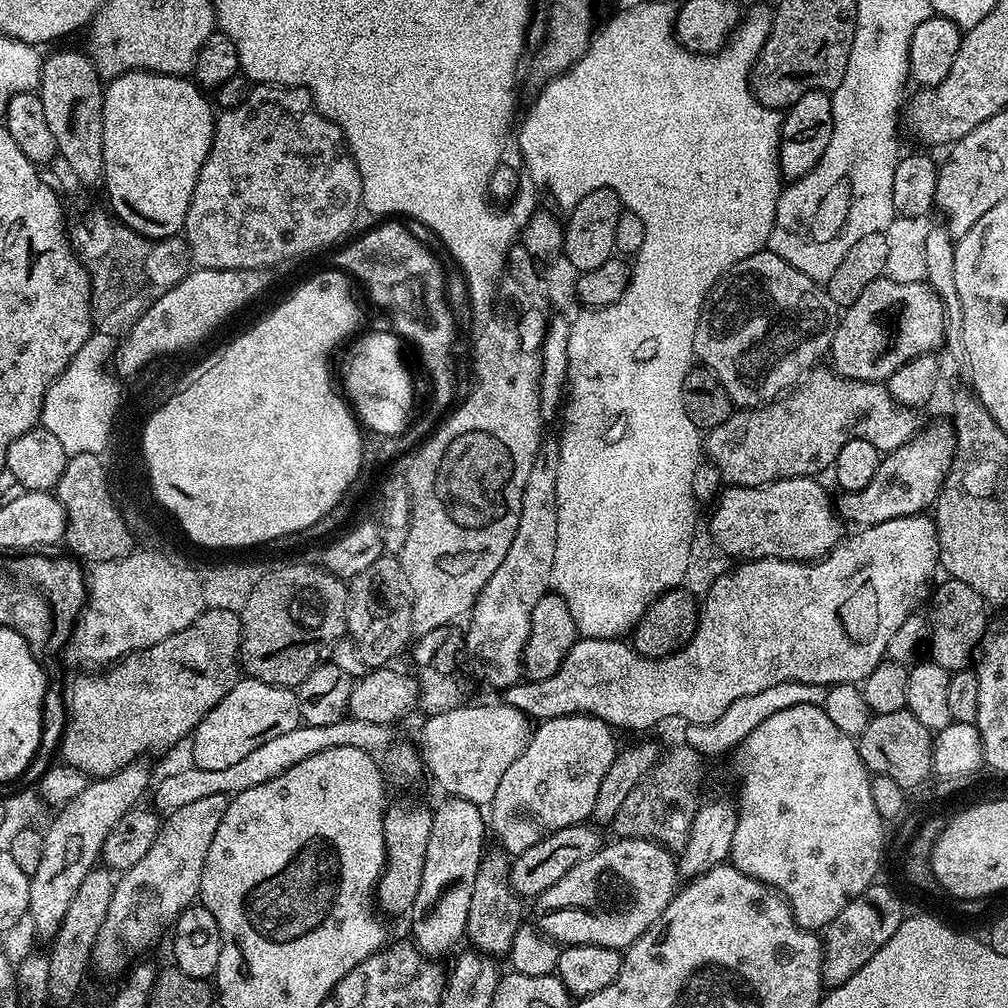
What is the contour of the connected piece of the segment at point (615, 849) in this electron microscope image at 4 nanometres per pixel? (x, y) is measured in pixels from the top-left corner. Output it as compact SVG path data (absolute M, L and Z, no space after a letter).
M616 838L613 841L613 844L605 843L590 858L578 862L578 866L574 866L574 870L566 870L566 874L562 874L562 878L558 878L558 882L554 882L554 886L550 886L550 890L546 890L539 901L540 908L544 913L540 916L538 927L545 936L555 940L557 945L593 944L594 946L626 950L660 917L662 910L666 910L666 906L676 895L678 891L678 883L676 884L676 880L678 881L678 860L663 844L657 844L654 840L634 840L631 838Z

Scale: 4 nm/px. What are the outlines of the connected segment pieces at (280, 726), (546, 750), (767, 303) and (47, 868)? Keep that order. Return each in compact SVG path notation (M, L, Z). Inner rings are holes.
M242 678L218 706L200 719L200 725L190 737L191 763L202 770L226 770L228 766L234 766L234 762L242 762L246 754L258 750L264 742L270 742L270 738L290 734L290 730L301 727L301 724L298 698L293 689Z
M573 714L541 720L531 729L531 735L518 758L510 763L490 803L490 828L496 831L499 847L509 854L519 854L530 850L542 838L554 834L571 824L583 824L592 816L598 798L598 788L606 770L614 762L618 751L617 733L612 725L597 716Z
M765 250L735 264L709 292L694 334L694 356L716 376L737 409L762 408L793 391L819 365L816 363L831 353L837 323L838 307L827 287Z
M133 762L119 768L108 776L101 776L85 783L82 794L78 794L73 800L68 801L59 809L60 814L56 821L43 833L44 849L41 861L36 873L32 874L30 886L29 908L27 915L32 918L32 924L36 932L45 938L55 936L56 931L62 926L62 918L66 918L66 909L74 898L75 891L82 884L82 878L97 865L104 851L104 843L109 834L114 830L118 818L133 811L137 807L136 802L143 796L148 788L148 768L144 762Z

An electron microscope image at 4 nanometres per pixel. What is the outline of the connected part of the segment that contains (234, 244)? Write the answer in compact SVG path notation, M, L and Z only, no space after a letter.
M256 86L249 91L248 97L240 105L219 113L210 154L196 179L194 194L190 198L190 210L186 210L182 236L186 241L191 263L196 268L268 270L271 269L271 264L280 264L283 260L292 260L295 256L304 256L307 252L318 251L319 248L328 248L335 240L343 241L349 235L347 232L351 230L352 223L355 222L359 212L362 212L362 182L358 174L358 166L352 161L352 153L348 151L348 145L344 142L344 133L340 131L340 126L316 111L312 96L304 88Z

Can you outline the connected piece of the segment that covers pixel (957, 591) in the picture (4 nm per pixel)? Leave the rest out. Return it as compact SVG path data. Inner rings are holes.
M951 578L945 581L945 584L937 583L930 596L930 656L938 666L942 666L951 674L960 672L973 663L980 647L980 639L988 631L990 621L988 608L984 605L987 604L985 597L981 596L978 590L974 590L966 582L958 582Z

